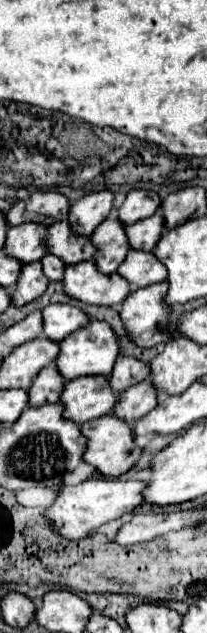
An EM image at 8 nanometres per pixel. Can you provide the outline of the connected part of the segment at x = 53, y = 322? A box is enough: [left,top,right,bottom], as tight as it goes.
[43,305,89,341]

